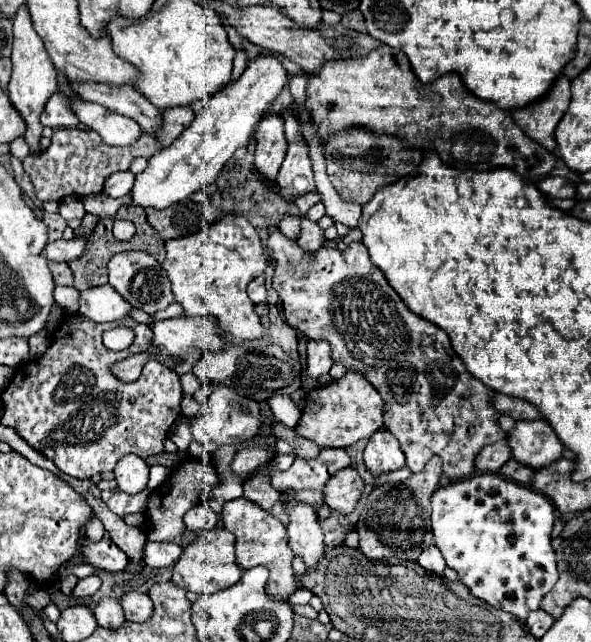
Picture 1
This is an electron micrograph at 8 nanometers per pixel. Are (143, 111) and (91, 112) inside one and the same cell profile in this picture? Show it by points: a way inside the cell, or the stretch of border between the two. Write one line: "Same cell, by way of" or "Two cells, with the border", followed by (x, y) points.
Two cells, with the border (80, 99), (99, 103), (116, 113), (120, 113), (120, 115), (134, 119), (140, 125), (143, 132)

